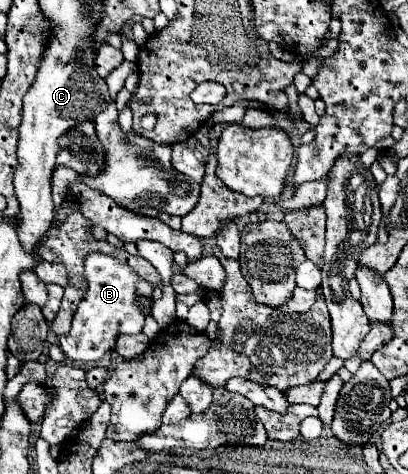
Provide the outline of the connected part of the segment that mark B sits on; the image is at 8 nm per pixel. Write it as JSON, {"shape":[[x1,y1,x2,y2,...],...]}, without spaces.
{"shape":[[93,253,85,259,85,271,89,279,87,295,77,307,69,337,59,339,59,345,67,359,79,363,101,359,105,351,113,349,117,333,141,333,145,321,139,307,135,307,133,303,135,281,139,281,139,275,135,271,129,271,127,263,103,253]]}

